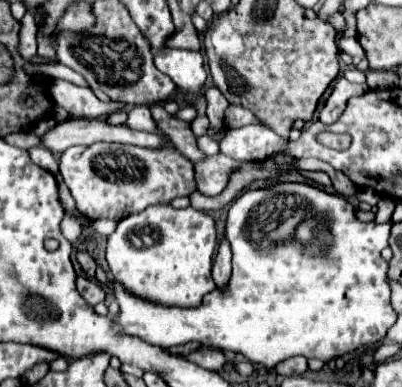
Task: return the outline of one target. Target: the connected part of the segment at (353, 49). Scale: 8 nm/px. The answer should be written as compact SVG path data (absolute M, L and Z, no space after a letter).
M356 37L342 38L342 40L340 40L340 48L342 48L344 52L348 52L352 57L358 56L362 59L366 58L365 52Z

